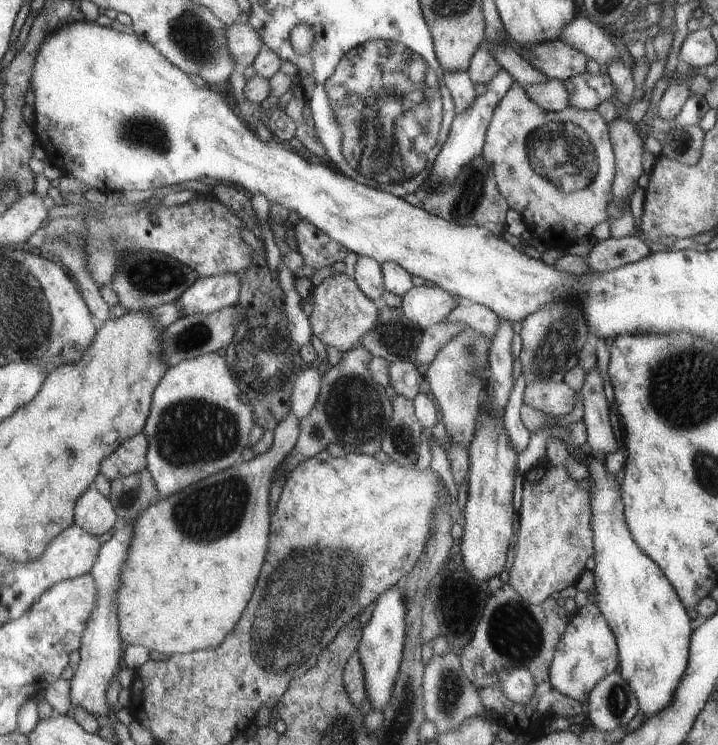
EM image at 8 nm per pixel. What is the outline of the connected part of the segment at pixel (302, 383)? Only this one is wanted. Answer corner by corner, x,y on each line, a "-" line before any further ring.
309,366
304,372
301,372
296,380
292,394
291,411
300,420
308,416
312,408
314,408
321,389
321,378
318,369

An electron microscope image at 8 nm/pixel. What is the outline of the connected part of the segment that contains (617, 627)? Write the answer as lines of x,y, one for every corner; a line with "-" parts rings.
591,454
592,458
589,462
589,478
593,480
593,483
590,485
591,492
591,516
592,516
592,527
594,531
594,548
597,548
597,552
594,555
595,558
595,567
593,569
593,575
595,578
595,600
598,605
598,608
601,609
601,612
604,614
604,617
609,624
612,626
613,632
617,637
617,644
620,648
620,667
618,670
621,672
621,675
625,678
625,681
628,681
628,684
632,687
632,690
635,692
639,702
639,710
645,714
645,718
653,717
657,712
660,712
662,709
669,707
670,703
673,703
673,696
676,695
677,686
680,684
681,680
684,678
686,670
688,670
688,646
690,646
690,615
689,612
686,612
686,607
682,606
680,602
681,597
678,596
676,589
673,587
673,584
670,582
668,577
660,568
659,564
650,556
646,554
641,548
641,546
635,540
633,533
631,532
627,518
625,516
625,505
623,504
623,492
621,485
615,479
615,474
610,473
606,469
605,460
594,457
594,454

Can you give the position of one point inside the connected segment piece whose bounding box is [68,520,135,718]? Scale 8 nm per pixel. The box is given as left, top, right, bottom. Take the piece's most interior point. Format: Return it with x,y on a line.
101,651

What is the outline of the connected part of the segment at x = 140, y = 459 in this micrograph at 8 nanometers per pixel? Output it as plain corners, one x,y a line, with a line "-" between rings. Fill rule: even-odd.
142,432
126,439
116,446
116,450
102,459
101,473
108,481
119,476
144,470
148,467
149,440

